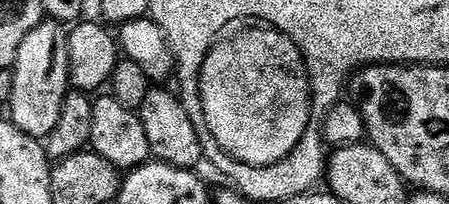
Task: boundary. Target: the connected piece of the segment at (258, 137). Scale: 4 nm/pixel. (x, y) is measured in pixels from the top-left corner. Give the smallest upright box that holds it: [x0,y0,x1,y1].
[200,29,313,167]

